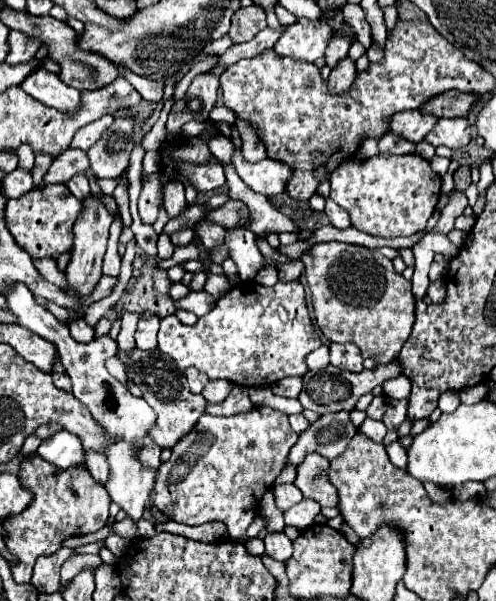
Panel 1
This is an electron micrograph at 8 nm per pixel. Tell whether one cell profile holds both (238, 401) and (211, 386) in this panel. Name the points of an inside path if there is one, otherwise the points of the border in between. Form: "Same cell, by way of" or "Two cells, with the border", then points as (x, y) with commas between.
Two cells, with the border (209, 404), (222, 404), (230, 396), (230, 393), (232, 392), (232, 389), (234, 389), (235, 386)

